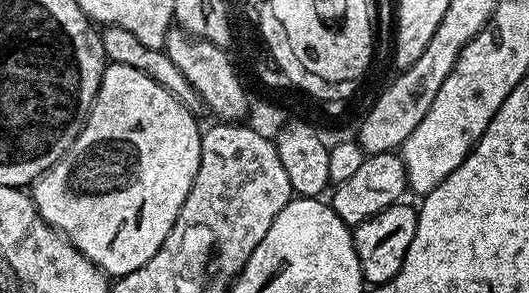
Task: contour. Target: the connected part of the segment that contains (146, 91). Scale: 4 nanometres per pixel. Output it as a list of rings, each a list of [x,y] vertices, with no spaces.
[[[107,63],[102,72],[100,90],[96,94],[90,113],[86,115],[86,121],[76,142],[72,142],[68,151],[32,185],[32,199],[36,210],[42,215],[44,222],[48,222],[57,232],[67,236],[72,242],[72,246],[76,246],[76,250],[80,250],[80,254],[84,254],[84,258],[91,260],[100,271],[106,273],[107,277],[127,276],[132,274],[132,270],[140,270],[140,266],[144,266],[144,262],[148,262],[148,258],[152,258],[152,254],[156,254],[156,250],[160,250],[164,238],[168,238],[168,234],[180,214],[180,206],[184,206],[184,198],[188,198],[192,178],[196,178],[196,170],[200,166],[200,142],[203,129],[198,128],[198,120],[194,116],[197,115],[191,109],[184,107],[172,93],[164,90],[164,86],[160,86],[160,82],[152,82],[152,78],[148,78],[148,74],[140,74],[140,70],[132,70],[132,66]]]

